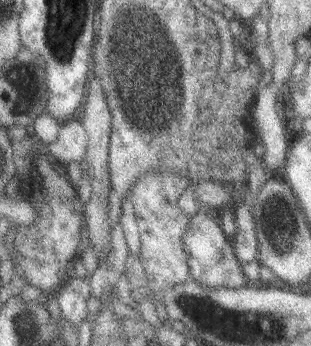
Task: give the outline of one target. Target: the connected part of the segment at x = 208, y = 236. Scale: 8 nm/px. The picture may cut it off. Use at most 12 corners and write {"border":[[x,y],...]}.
{"border":[[188,216],[189,277],[203,288],[246,279],[216,217]]}

